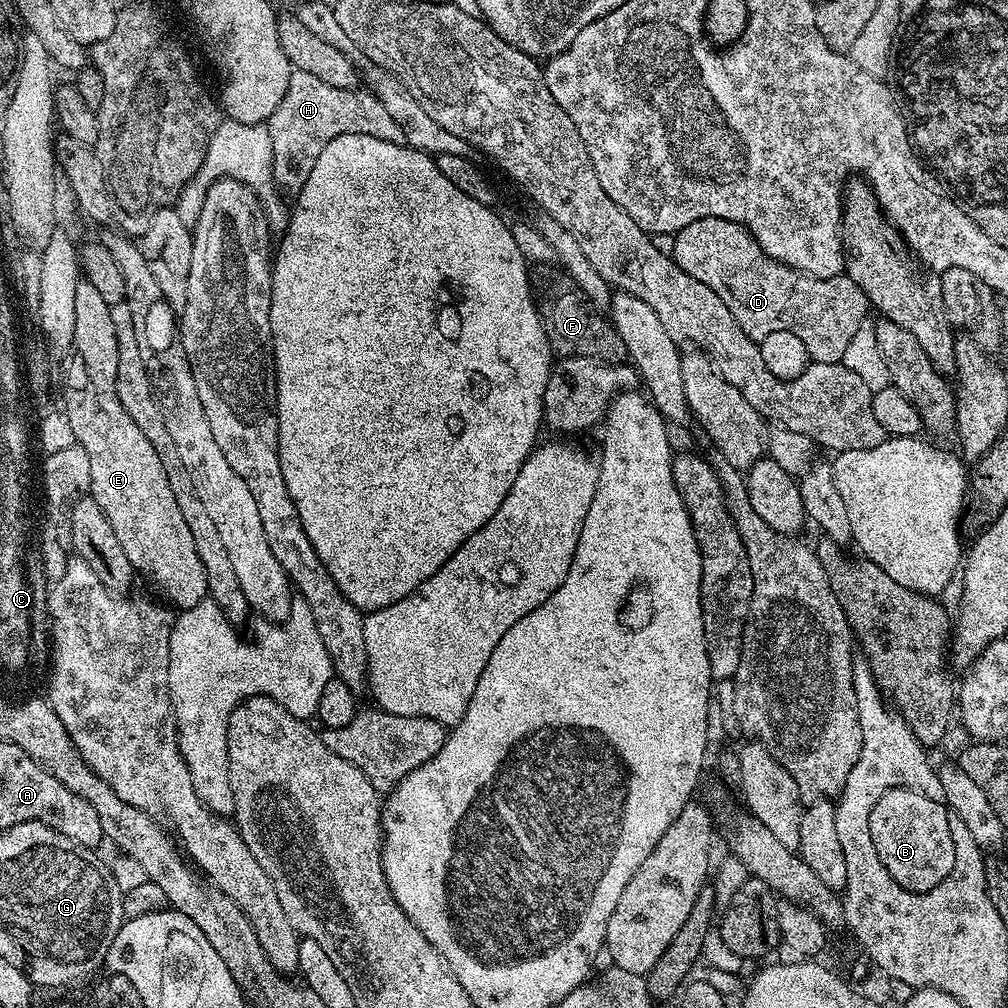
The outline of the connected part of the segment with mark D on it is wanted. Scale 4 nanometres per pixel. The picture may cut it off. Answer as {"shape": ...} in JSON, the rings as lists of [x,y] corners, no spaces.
{"shape":[[[713,216],[695,219],[694,222],[684,226],[680,232],[675,233],[673,240],[670,255],[679,269],[715,290],[724,299],[746,336],[756,343],[764,341],[767,335],[776,333],[778,330],[790,329],[799,333],[802,342],[806,343],[809,359],[813,363],[841,363],[850,339],[867,319],[866,312],[870,310],[868,299],[862,293],[861,287],[847,274],[834,278],[816,279],[792,267],[786,267],[785,264],[766,255],[748,228],[740,223]]]}

